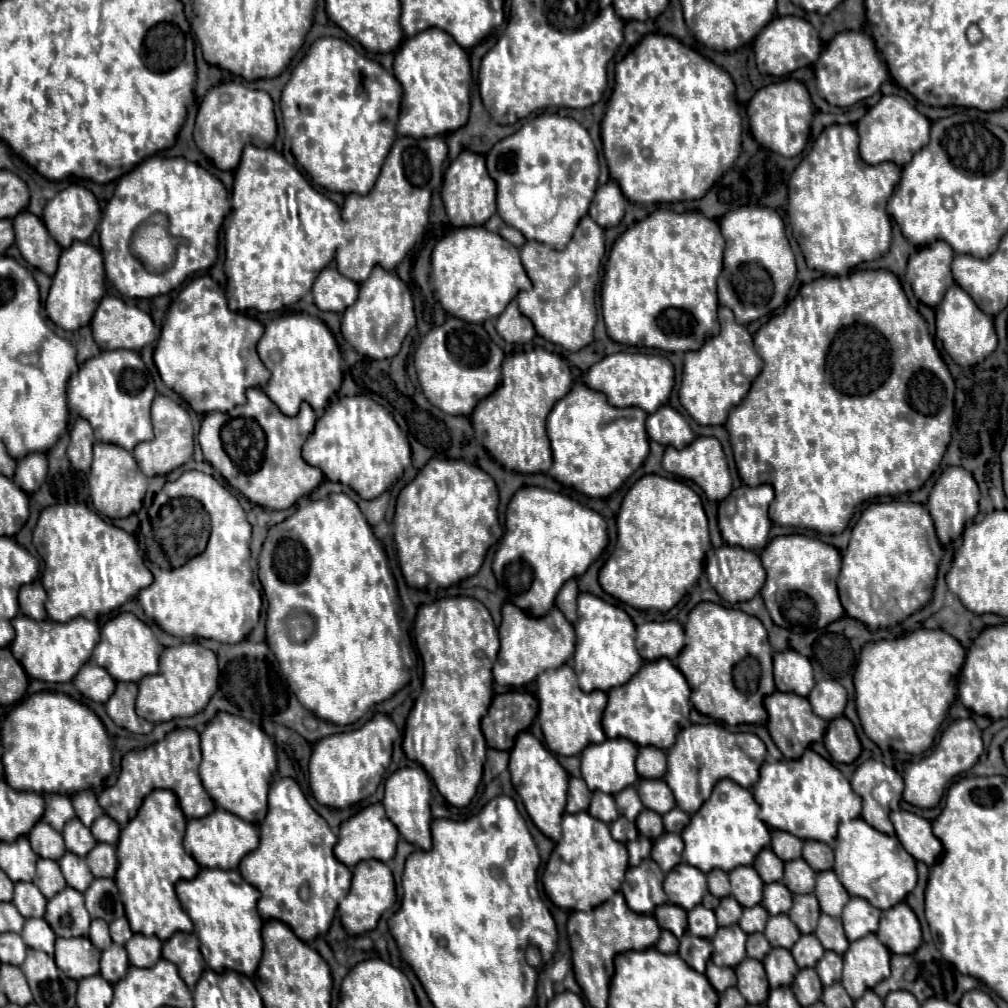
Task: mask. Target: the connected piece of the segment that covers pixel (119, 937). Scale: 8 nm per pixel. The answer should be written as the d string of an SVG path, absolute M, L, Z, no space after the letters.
M122 918L122 920L114 920L114 924L110 924L110 936L112 936L112 940L116 942L116 944L126 944L130 938L132 938L132 930L130 930L130 924L128 924L128 920L126 918Z

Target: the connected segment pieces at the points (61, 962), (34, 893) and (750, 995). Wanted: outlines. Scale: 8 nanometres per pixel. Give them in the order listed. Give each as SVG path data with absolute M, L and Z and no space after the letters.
M56 938L55 963L72 980L82 980L82 976L98 974L100 950L86 938Z
M16 882L12 902L24 918L42 918L46 912L46 898L32 882Z
M744 958L736 968L738 976L738 990L746 998L748 1004L764 1004L768 996L768 980L760 960Z

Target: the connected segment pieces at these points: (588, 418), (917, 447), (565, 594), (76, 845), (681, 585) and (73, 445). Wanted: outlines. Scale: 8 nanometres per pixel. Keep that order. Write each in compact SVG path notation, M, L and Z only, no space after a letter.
M576 380L572 390L554 404L554 408L548 416L546 432L548 432L552 456L554 456L554 464L548 474L566 486L574 486L578 492L582 492L586 496L608 498L614 490L618 490L622 486L622 482L638 466L642 466L644 458L648 456L650 448L648 448L648 436L646 436L646 428L644 428L646 416L648 414L642 408L624 410L624 408L610 406L604 392L592 390L586 384L582 384L580 380Z
M857 269L848 276L822 276L812 280L810 284L802 285L796 298L789 301L788 306L784 308L784 312L770 318L754 334L754 348L764 360L764 368L754 380L744 402L732 408L726 422L726 430L730 436L738 474L744 484L770 484L774 488L776 496L770 504L772 522L780 526L804 526L820 534L840 534L848 526L858 504L878 496L896 496L918 490L940 464L946 446L951 441L954 424L954 380L938 350L934 350L934 340L928 334L926 320L908 302L898 278L892 272Z
M568 580L556 596L556 606L562 610L566 620L570 620L572 624L576 622L576 598L578 598L576 580Z
M78 818L66 822L62 836L66 842L66 850L74 852L76 856L86 856L86 852L90 852L90 848L94 848L94 844L96 844L90 828L86 828Z
M656 474L642 476L624 496L618 518L618 538L614 552L600 570L600 586L616 600L638 610L670 610L696 584L704 570L706 551L711 547L708 520L700 496L680 480L662 478Z
M78 418L72 428L72 438L68 446L68 460L74 464L74 468L82 472L90 470L92 444L94 444L94 432L90 428L90 422L84 418Z

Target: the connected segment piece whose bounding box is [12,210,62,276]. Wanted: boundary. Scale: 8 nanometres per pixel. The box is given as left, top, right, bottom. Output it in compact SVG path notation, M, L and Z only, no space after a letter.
M22 210L14 220L16 246L22 252L24 260L44 274L52 276L58 268L58 256L62 248L46 232L44 222L28 210Z

